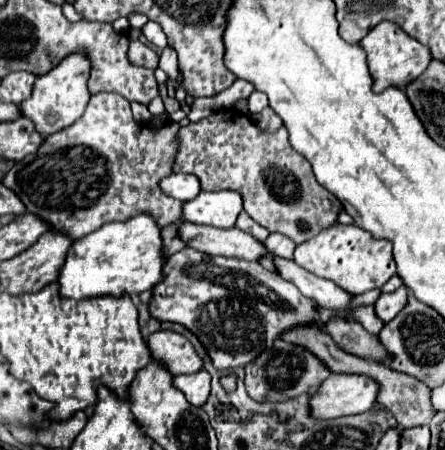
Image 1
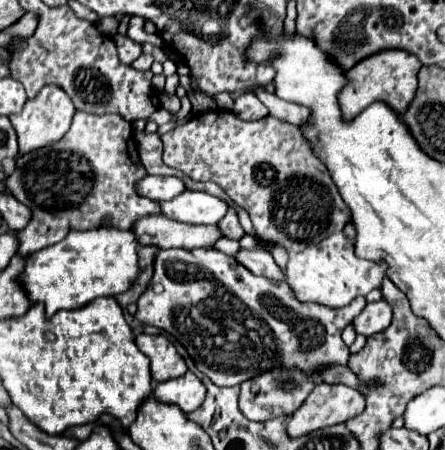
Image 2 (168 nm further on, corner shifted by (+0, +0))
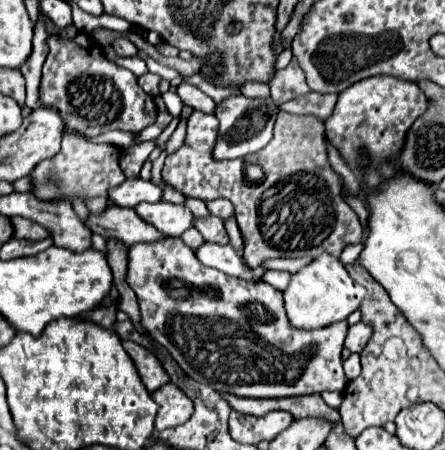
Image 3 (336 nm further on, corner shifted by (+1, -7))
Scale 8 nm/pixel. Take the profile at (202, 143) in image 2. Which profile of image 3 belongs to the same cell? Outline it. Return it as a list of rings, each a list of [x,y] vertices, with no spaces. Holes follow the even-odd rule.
[[[192,112],[186,122],[186,140],[174,152],[166,156],[162,178],[172,184],[186,198],[198,200],[216,200],[228,198],[234,204],[238,228],[244,238],[244,258],[250,268],[258,268],[268,258],[300,258],[328,252],[332,256],[340,256],[342,250],[350,244],[358,244],[364,240],[362,226],[358,222],[356,212],[342,198],[342,178],[336,174],[328,162],[328,150],[324,150],[324,122],[312,114],[288,114],[280,112],[274,138],[266,148],[256,154],[248,154],[236,160],[212,160],[212,144],[216,140],[216,116],[204,112]]]

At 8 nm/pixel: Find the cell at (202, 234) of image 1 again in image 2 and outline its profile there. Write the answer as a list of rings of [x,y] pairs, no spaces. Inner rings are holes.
[[[149,215],[133,225],[141,245],[157,245],[161,249],[207,249],[213,247],[223,233],[217,225],[187,225],[165,215]]]

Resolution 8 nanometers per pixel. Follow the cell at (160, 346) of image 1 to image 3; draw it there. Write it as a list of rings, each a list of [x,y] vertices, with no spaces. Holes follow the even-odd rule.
[[[124,340],[122,346],[128,352],[128,356],[132,358],[132,362],[136,364],[136,370],[140,374],[140,380],[146,386],[148,392],[154,392],[156,388],[160,388],[166,382],[170,382],[168,374],[164,372],[162,364],[158,362],[158,358],[154,354],[150,354],[146,348],[142,348],[140,344],[134,344],[130,340]]]

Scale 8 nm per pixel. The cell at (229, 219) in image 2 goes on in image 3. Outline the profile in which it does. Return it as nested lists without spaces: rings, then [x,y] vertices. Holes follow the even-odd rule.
[[[218,216],[208,218],[194,218],[194,228],[202,234],[204,240],[216,242],[216,244],[228,244],[228,234],[224,230],[224,224]]]

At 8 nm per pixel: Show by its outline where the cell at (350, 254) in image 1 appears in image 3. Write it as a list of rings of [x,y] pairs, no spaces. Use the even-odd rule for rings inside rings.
[[[318,256],[300,272],[292,274],[290,286],[284,290],[284,308],[292,328],[316,330],[346,320],[354,310],[360,308],[364,298],[364,288],[348,276],[344,264],[336,256]]]

